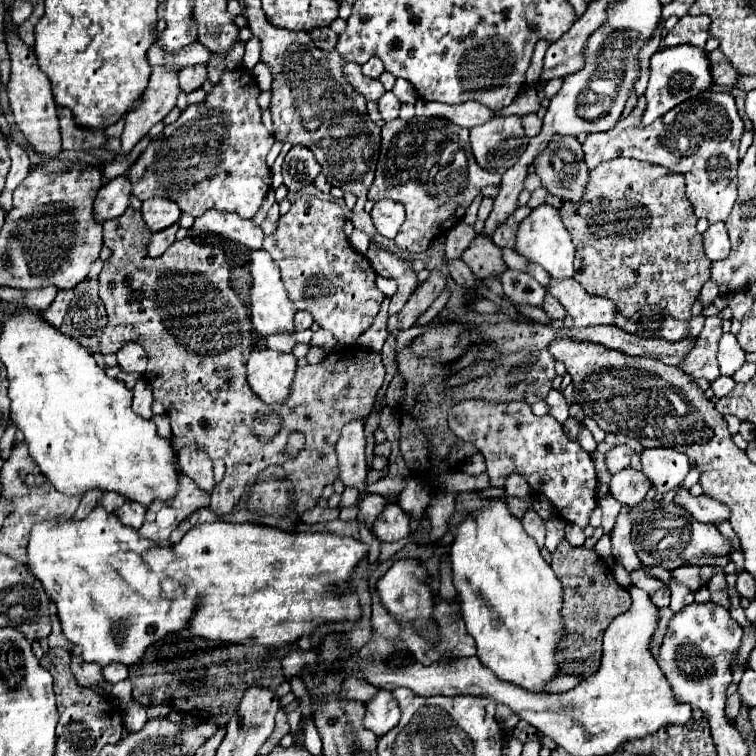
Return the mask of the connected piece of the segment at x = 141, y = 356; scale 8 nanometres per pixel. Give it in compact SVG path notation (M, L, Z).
M134 342L122 346L118 352L118 366L122 368L122 372L144 372L146 370L146 352L136 346Z

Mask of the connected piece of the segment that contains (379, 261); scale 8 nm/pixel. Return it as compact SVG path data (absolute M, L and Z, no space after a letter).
M370 244L366 258L372 264L372 268L376 270L376 274L396 280L398 290L390 298L390 314L398 314L402 310L402 306L408 302L410 294L416 290L418 274L412 270L412 264L408 260L404 260L398 254L388 252L376 244Z

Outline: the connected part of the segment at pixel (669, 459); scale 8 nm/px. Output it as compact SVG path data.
M672 448L644 450L640 460L642 460L644 476L652 480L654 490L658 494L666 494L668 490L680 486L690 470L686 454L676 452Z

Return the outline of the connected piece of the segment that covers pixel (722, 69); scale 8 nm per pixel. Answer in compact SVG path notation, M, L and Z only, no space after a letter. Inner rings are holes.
M714 50L708 52L710 64L712 64L712 74L714 74L714 84L718 86L726 86L726 88L734 88L740 72L732 66L732 62L722 54L722 50Z

